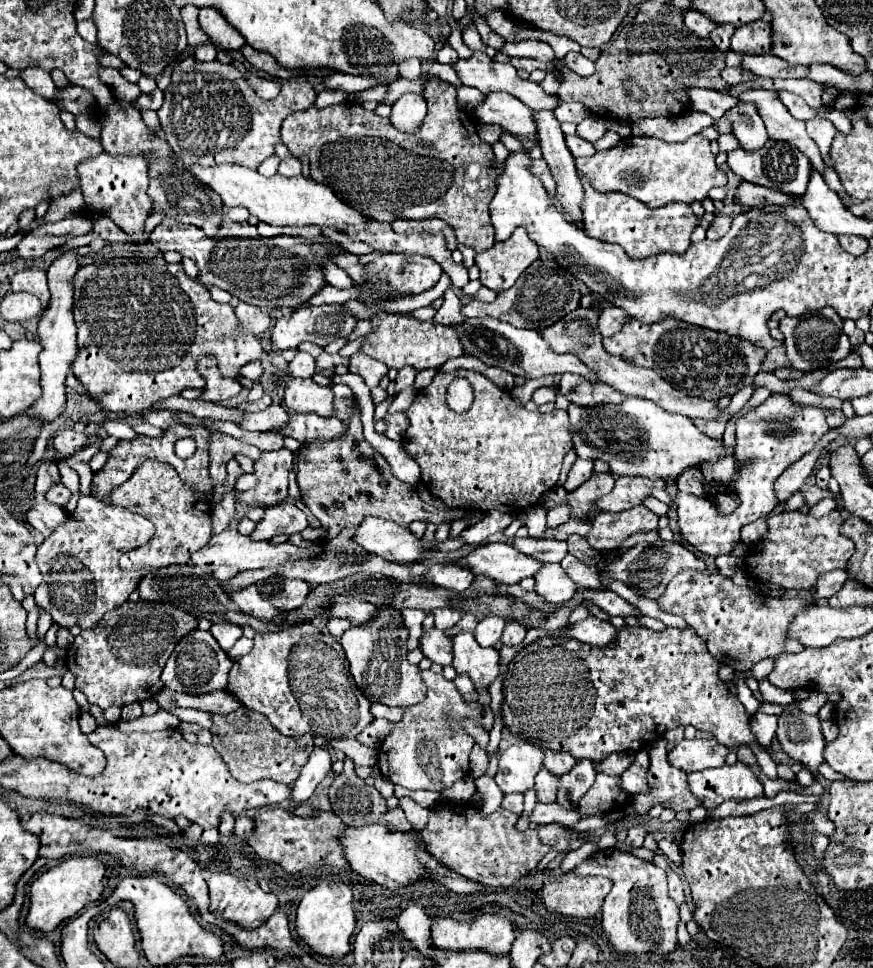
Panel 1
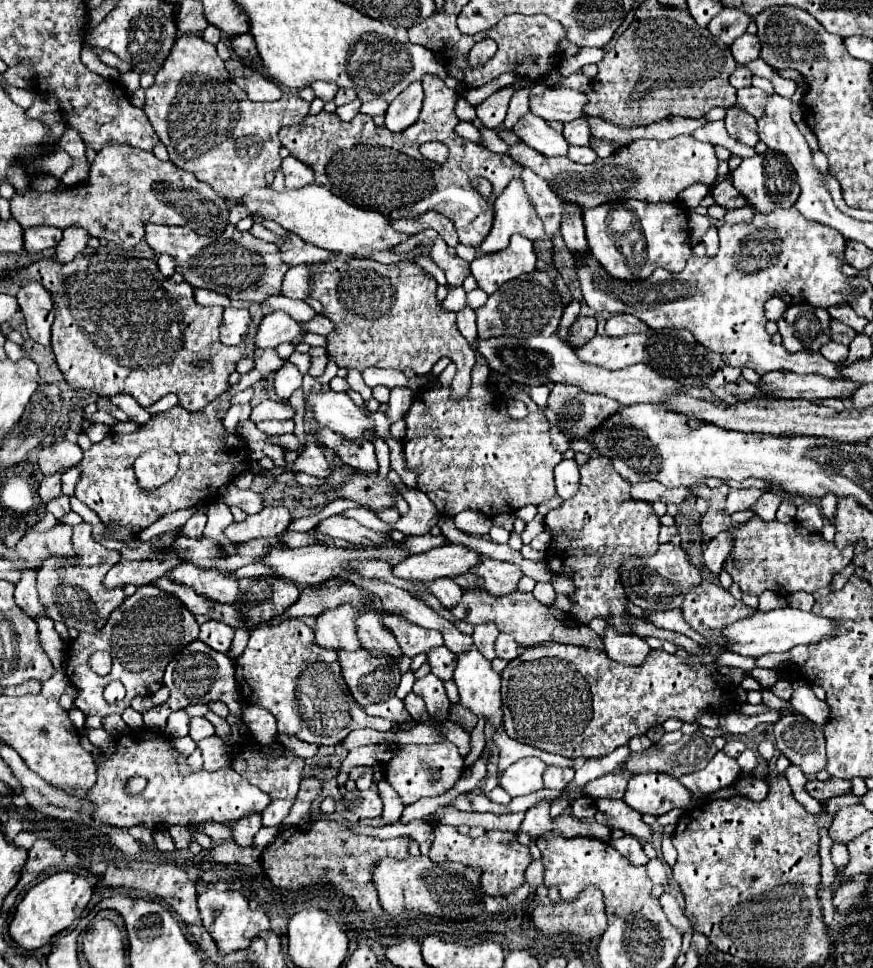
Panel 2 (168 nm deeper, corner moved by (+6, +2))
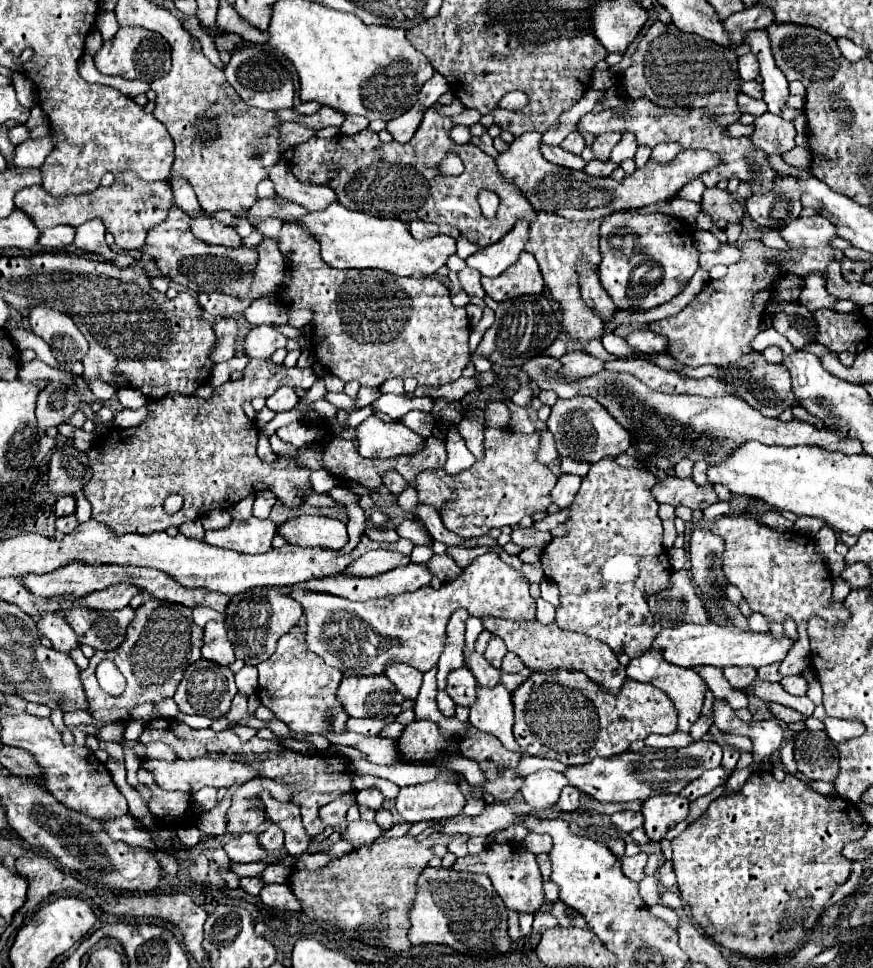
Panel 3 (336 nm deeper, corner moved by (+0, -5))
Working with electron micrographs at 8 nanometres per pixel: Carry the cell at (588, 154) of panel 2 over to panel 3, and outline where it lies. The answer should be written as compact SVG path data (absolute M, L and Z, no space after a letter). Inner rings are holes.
M592 160L592 162L588 162L588 164L586 164L584 172L588 172L590 176L610 176L610 174L612 174L612 170L614 170L616 166L618 166L618 164L610 162L610 160L606 160L606 162Z

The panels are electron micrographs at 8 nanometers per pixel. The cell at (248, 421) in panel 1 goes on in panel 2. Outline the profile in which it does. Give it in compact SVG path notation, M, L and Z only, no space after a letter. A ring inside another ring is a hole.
M260 421L256 427L268 435L284 435L284 433L294 433L294 421Z

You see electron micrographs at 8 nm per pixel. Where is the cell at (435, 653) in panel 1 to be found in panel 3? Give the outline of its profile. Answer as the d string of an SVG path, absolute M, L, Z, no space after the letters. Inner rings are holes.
M464 666L464 668L456 668L448 674L448 686L446 692L450 694L450 698L460 704L460 706L470 706L476 700L476 678L472 676L472 672Z

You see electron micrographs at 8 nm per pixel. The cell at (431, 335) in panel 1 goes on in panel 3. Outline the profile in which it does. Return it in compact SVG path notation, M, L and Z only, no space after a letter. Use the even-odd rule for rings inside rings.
M286 222L280 230L280 252L284 254L284 260L286 260L286 274L284 274L284 282L282 282L282 298L284 302L288 304L288 308L308 308L314 312L314 334L312 334L312 340L314 340L314 356L322 362L322 366L332 372L334 376L338 376L340 380L348 382L348 380L358 380L362 386L368 386L368 388L378 388L382 386L386 380L390 378L408 378L408 376L416 376L418 378L418 384L424 384L424 386L442 386L450 380L456 380L462 376L462 370L470 364L470 348L468 348L468 334L470 334L470 322L468 322L468 316L466 316L466 310L464 308L454 308L452 302L450 302L450 292L448 288L434 280L434 278L424 278L424 276L410 276L410 278L402 278L402 276L392 276L390 272L384 272L384 270L336 270L328 264L324 264L324 260L320 258L320 248L318 248L318 242L300 226L296 224L290 224Z

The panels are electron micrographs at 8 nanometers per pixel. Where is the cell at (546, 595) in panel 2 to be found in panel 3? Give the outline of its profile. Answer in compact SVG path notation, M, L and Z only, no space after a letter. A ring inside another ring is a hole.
M538 598L536 602L538 602L536 620L540 620L542 624L552 622L552 620L554 620L554 606L552 606L552 604L548 604L548 602L546 602L546 600L542 600L542 598Z

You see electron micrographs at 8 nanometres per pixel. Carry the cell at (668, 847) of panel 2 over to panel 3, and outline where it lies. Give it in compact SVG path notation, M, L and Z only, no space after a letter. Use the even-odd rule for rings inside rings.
M666 860L664 862L664 866L658 870L658 874L660 874L660 884L664 886L664 888L674 888L676 886L676 878L674 878L674 868L672 868L672 860Z

